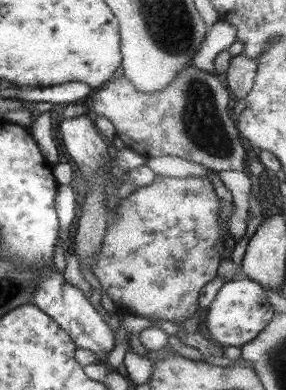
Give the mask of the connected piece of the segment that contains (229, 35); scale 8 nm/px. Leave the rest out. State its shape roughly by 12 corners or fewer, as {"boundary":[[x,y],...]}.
{"boundary":[[217,20],[190,64],[213,74],[213,62],[235,40],[235,28]]}

